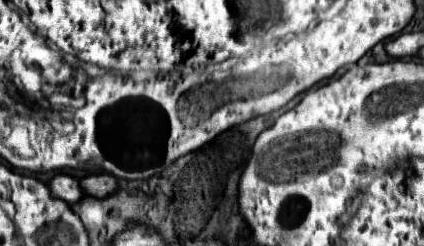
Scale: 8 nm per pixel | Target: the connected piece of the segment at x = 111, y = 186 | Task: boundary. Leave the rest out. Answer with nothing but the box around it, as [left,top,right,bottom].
[79,173,117,197]

